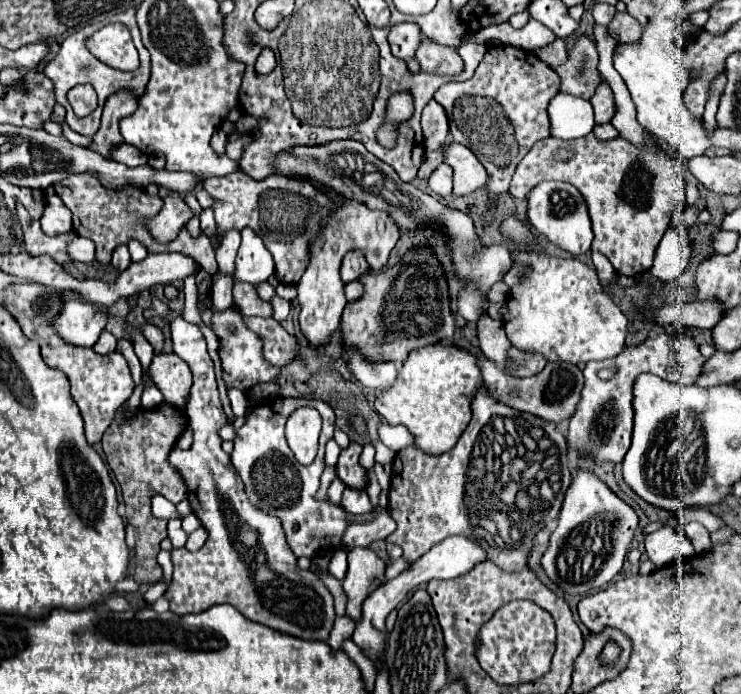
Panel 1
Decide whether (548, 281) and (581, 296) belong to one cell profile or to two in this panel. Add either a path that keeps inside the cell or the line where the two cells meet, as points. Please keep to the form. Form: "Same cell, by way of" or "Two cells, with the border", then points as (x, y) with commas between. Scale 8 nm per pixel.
Same cell, by way of (558, 302), (577, 293)

